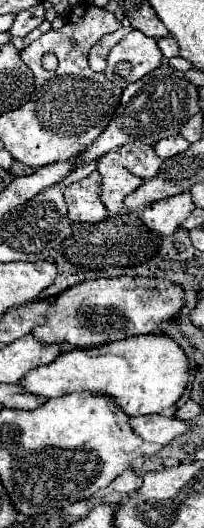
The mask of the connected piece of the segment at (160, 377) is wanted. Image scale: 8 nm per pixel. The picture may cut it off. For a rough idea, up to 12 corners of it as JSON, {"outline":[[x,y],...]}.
{"outline":[[166,335],[72,349],[20,379],[44,399],[114,399],[128,417],[182,397],[188,357]]}

